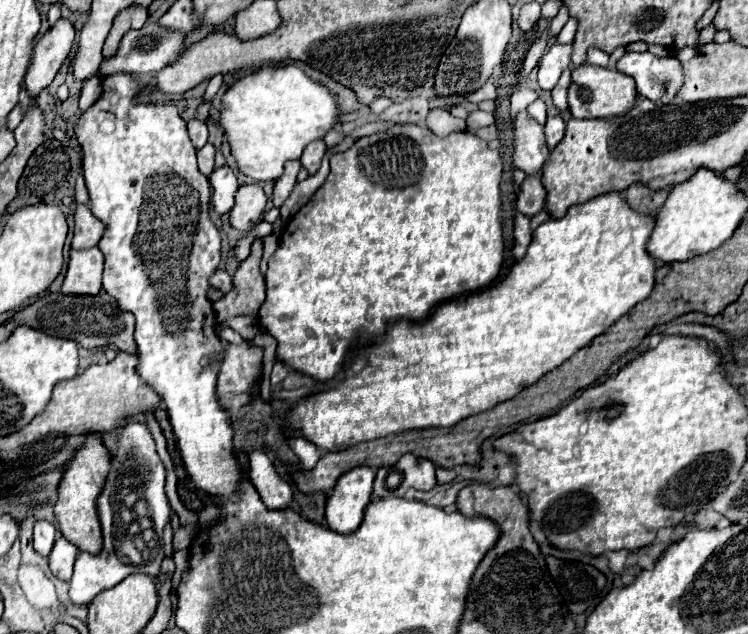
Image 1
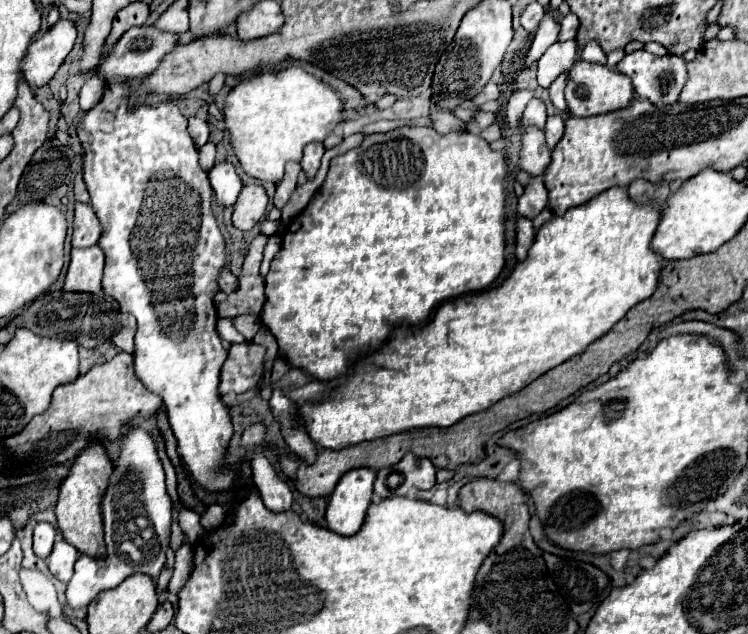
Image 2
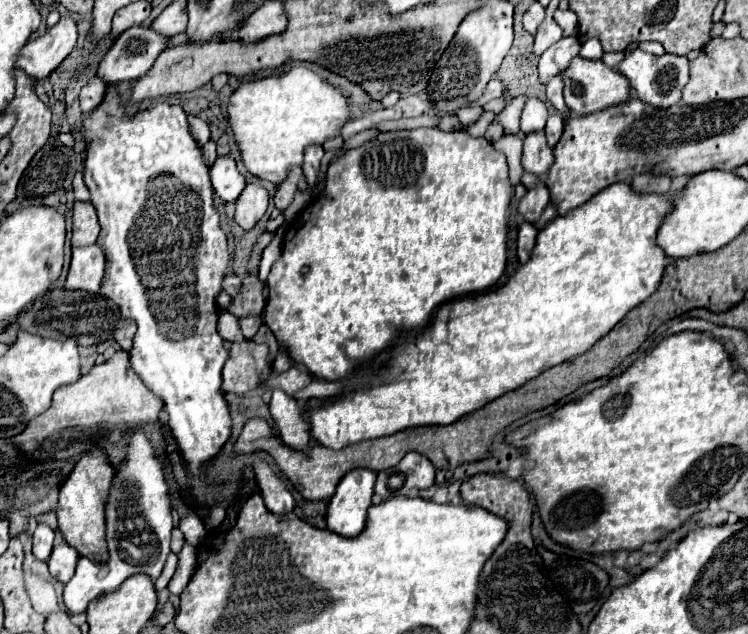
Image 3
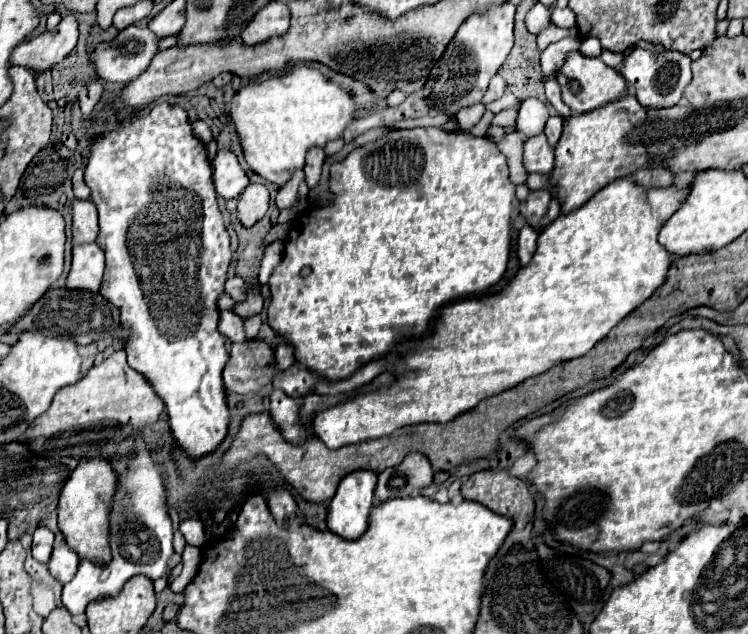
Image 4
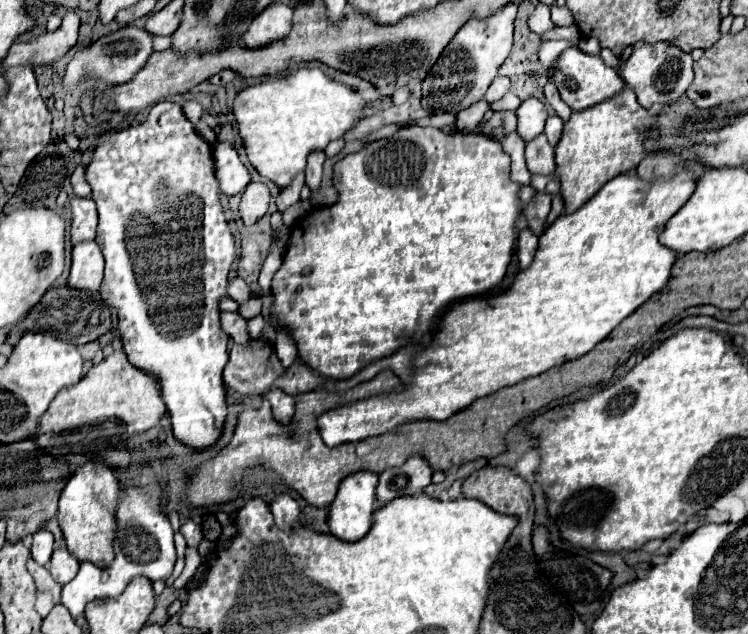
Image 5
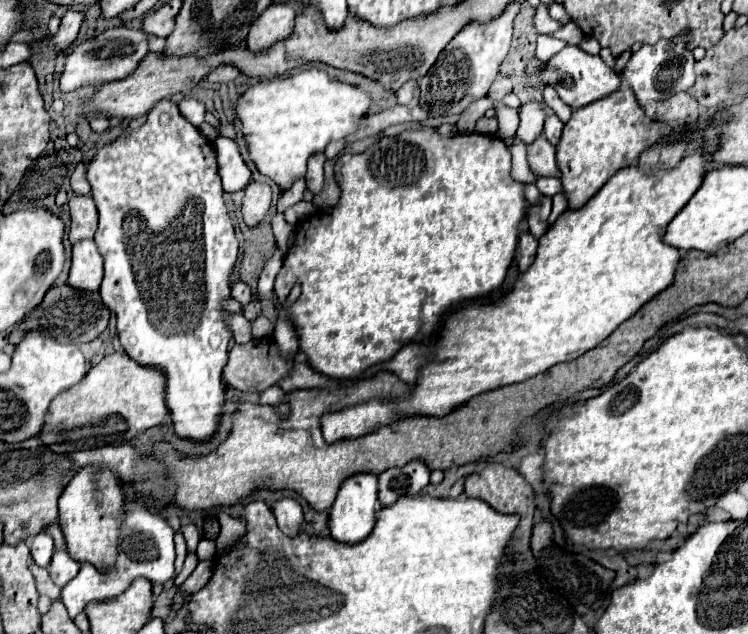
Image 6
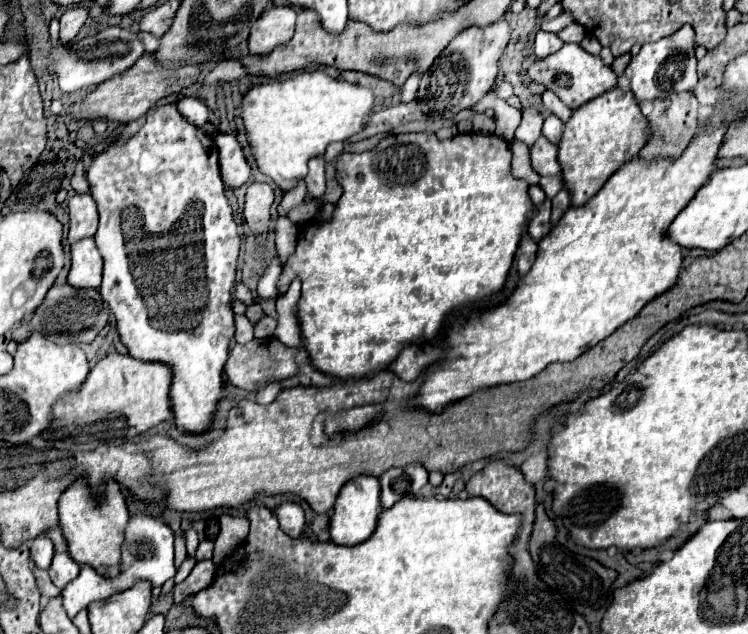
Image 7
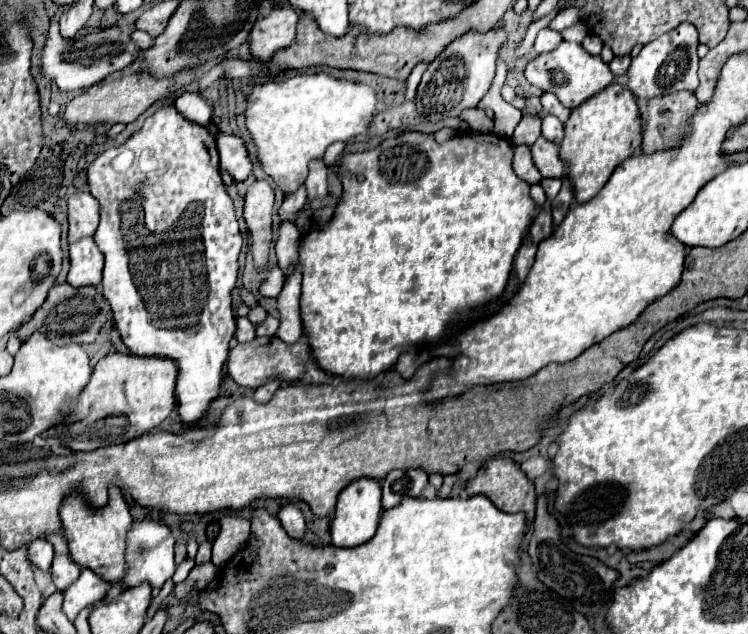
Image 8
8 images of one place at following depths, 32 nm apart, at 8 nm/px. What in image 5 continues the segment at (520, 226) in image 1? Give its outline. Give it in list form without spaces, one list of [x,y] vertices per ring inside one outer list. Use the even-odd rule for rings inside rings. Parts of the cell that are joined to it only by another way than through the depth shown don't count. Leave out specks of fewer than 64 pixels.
[[[530,230],[520,232],[520,236],[518,236],[518,260],[520,260],[522,270],[528,268],[530,262],[534,260],[536,248],[538,248],[538,238]]]

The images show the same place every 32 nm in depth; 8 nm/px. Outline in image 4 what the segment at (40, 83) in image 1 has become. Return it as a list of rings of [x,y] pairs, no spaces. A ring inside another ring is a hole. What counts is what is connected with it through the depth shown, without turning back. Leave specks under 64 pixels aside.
[[[68,12],[56,30],[44,32],[14,48],[10,56],[12,66],[26,66],[32,72],[52,68],[64,56],[68,56],[78,42],[78,20],[74,12]]]

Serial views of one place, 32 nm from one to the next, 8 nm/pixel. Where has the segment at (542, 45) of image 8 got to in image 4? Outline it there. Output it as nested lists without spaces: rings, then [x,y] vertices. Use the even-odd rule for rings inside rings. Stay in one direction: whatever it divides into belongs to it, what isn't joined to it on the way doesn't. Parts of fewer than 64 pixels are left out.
[[[554,42],[554,44],[548,44],[548,48],[544,48],[544,52],[540,54],[540,66],[542,66],[542,72],[546,78],[554,76],[560,68],[560,64],[564,62],[564,56],[570,52],[570,50],[578,50],[580,48],[580,42]]]

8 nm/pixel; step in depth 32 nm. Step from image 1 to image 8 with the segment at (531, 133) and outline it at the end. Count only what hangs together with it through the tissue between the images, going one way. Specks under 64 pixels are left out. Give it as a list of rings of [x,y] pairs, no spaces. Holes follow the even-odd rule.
[[[544,136],[532,144],[532,156],[536,168],[544,178],[564,178],[568,174],[568,164],[560,158],[560,148],[544,140]]]

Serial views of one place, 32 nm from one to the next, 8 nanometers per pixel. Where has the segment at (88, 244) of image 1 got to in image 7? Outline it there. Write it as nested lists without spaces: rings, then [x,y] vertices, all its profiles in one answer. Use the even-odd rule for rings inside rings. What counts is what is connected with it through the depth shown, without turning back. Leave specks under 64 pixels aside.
[[[72,194],[68,198],[70,232],[68,242],[74,244],[80,238],[94,236],[98,228],[98,206],[90,194]]]

